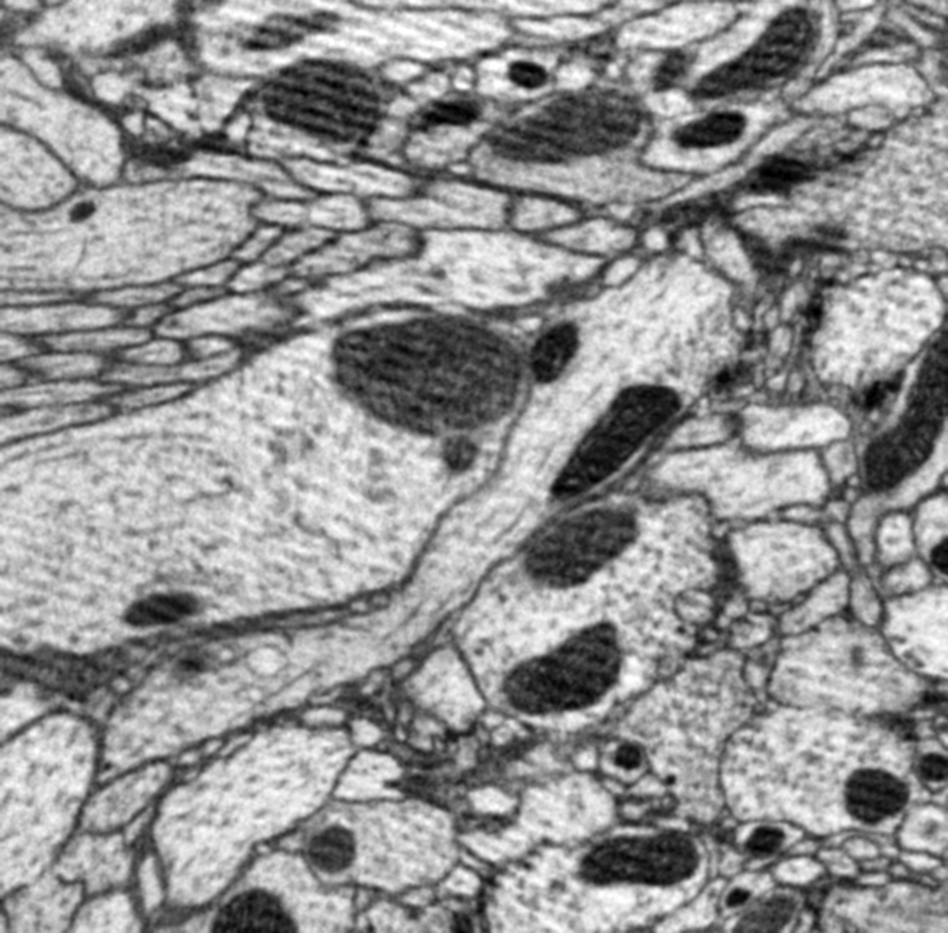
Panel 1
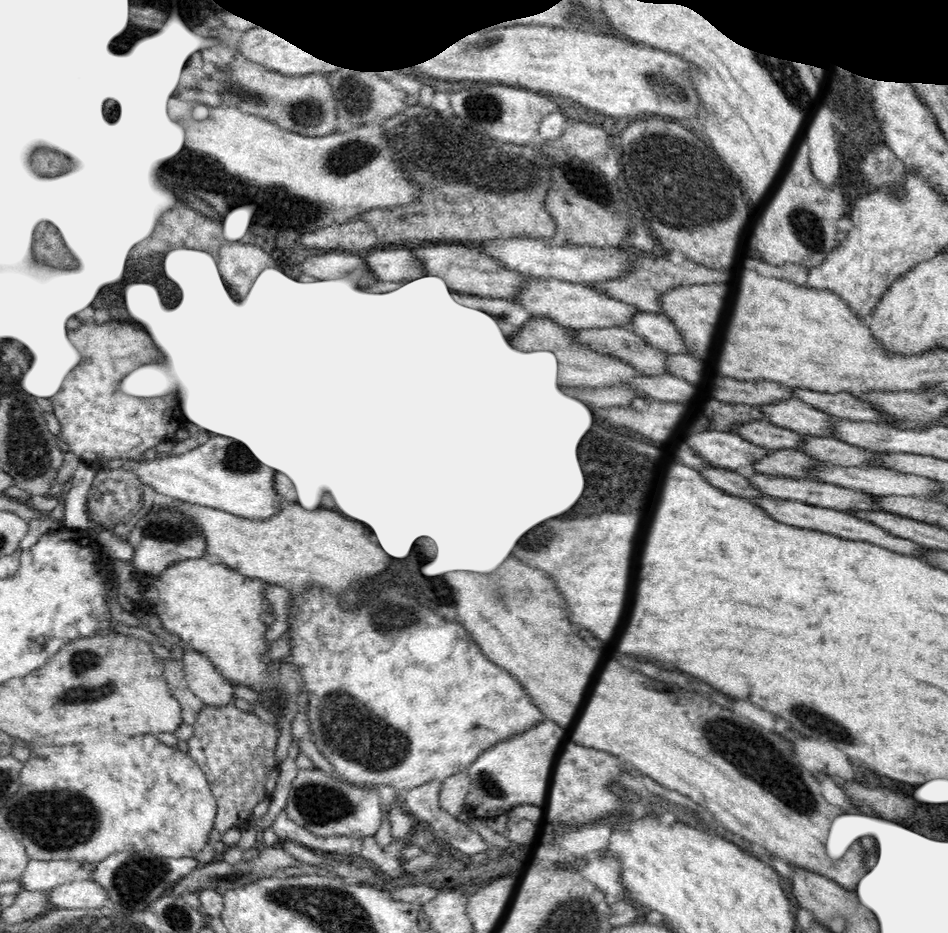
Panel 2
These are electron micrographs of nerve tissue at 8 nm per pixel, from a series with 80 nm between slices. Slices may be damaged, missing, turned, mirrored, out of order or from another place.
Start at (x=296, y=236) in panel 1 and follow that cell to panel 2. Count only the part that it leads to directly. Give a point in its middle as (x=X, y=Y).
(x=622, y=343)

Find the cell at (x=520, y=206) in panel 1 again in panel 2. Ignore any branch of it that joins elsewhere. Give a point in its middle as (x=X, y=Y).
(x=395, y=265)

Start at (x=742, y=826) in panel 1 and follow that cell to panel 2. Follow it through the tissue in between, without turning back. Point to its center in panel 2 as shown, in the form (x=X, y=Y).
(x=132, y=879)

